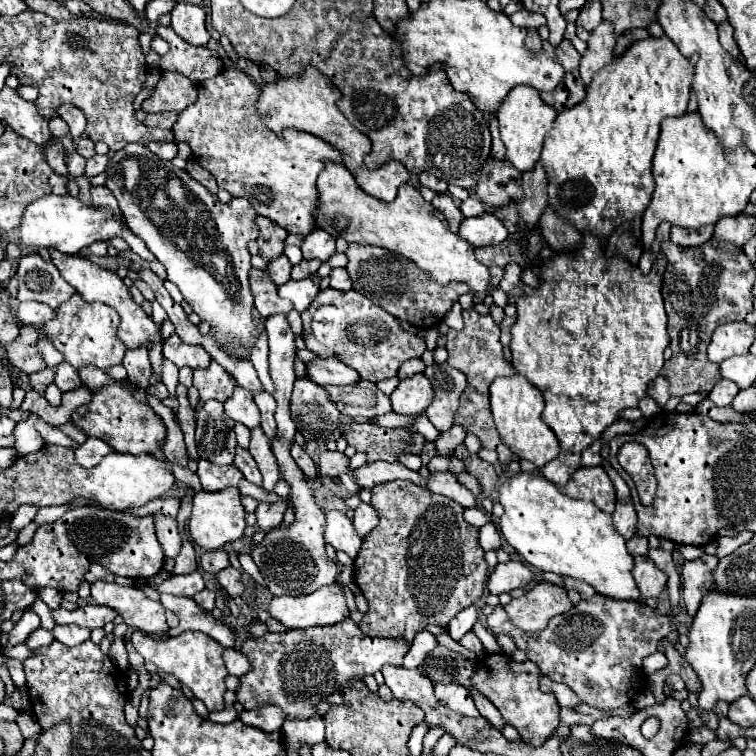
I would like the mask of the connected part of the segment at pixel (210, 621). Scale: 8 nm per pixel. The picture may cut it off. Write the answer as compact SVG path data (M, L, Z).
M161 593L161 605L179 617L179 627L169 629L167 632L169 637L180 635L183 631L201 631L219 641L223 647L235 647L233 629L215 619L211 613L207 615L193 599Z

